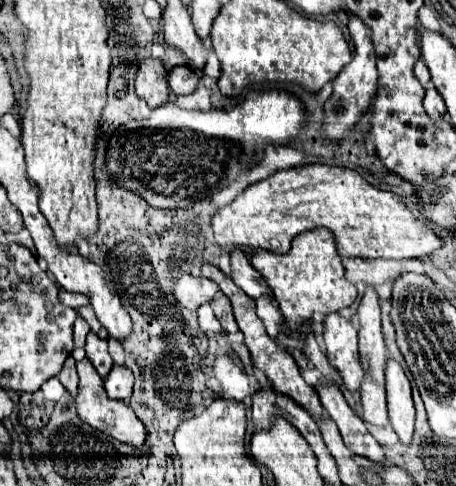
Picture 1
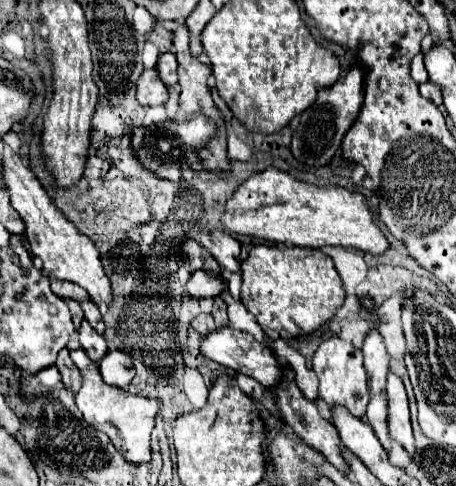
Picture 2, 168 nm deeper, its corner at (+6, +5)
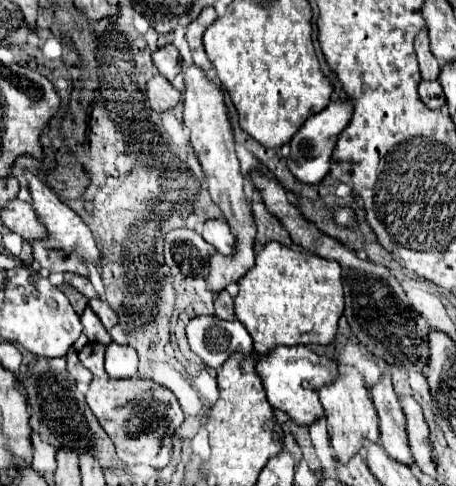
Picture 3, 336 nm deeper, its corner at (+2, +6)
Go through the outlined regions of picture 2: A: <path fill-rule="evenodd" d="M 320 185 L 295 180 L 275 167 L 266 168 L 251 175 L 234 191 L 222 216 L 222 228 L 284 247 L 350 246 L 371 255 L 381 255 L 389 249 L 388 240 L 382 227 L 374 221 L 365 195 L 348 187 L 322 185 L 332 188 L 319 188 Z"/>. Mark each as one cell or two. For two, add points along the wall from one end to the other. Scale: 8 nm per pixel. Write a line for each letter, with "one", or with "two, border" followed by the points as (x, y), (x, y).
A: one

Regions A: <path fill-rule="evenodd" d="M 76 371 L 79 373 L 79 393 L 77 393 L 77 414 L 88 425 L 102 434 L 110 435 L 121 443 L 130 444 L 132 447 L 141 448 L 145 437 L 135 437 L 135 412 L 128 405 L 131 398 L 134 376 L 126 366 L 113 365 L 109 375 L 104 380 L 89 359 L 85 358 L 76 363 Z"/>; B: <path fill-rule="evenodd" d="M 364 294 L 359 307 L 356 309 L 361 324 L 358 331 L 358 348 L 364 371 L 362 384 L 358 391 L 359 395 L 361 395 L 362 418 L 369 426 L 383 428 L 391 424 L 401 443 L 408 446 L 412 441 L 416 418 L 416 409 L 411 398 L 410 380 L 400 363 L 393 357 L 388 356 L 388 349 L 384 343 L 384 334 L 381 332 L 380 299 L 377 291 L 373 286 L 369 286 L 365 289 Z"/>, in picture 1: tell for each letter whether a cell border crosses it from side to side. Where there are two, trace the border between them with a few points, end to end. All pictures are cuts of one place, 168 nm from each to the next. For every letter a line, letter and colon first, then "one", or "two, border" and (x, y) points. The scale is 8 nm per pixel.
A: two, border (104, 380), (103, 388), (109, 397), (127, 402)
B: two, border (388, 356), (385, 360), (383, 372), (389, 423)

